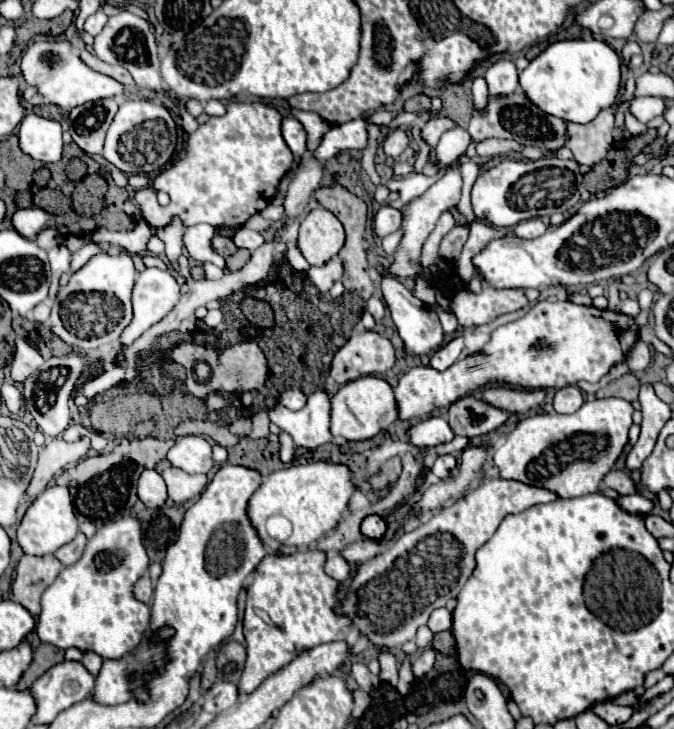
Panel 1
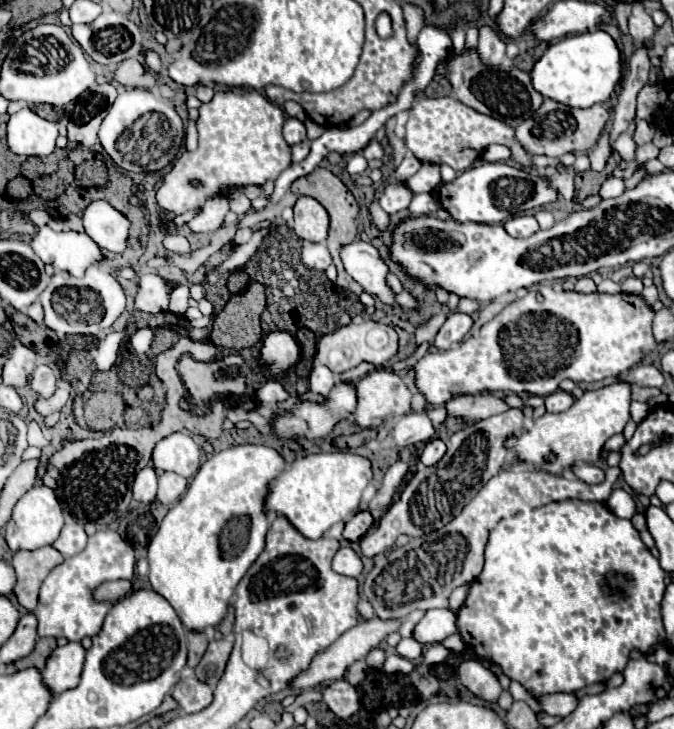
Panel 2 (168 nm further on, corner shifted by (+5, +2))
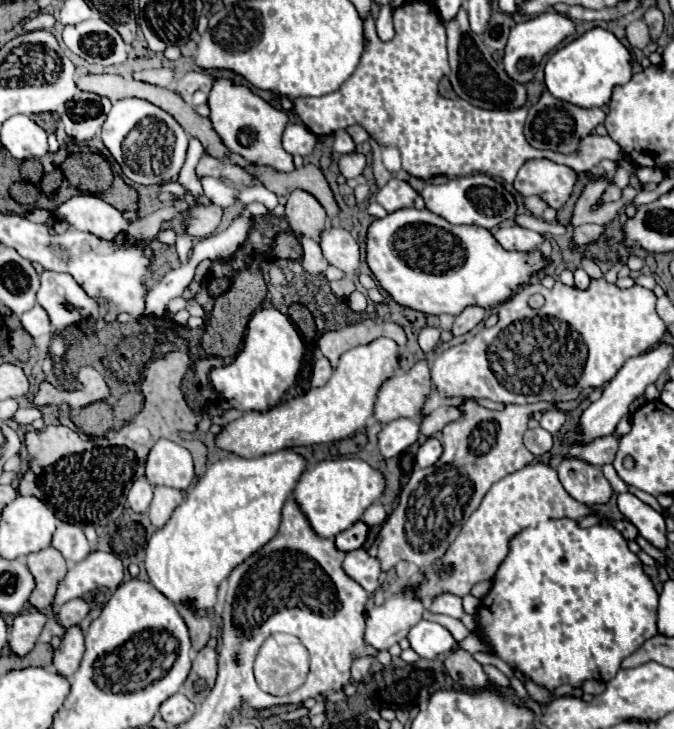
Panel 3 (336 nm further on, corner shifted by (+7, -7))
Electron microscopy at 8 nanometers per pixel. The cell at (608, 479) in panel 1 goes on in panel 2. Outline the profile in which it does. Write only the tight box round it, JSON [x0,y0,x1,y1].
[572,463,604,485]

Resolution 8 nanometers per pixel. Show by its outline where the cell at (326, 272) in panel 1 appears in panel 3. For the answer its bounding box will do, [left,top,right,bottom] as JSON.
[300,236,328,274]

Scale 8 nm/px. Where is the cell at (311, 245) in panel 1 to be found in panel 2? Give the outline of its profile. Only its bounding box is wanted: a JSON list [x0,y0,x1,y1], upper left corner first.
[294,197,328,243]

